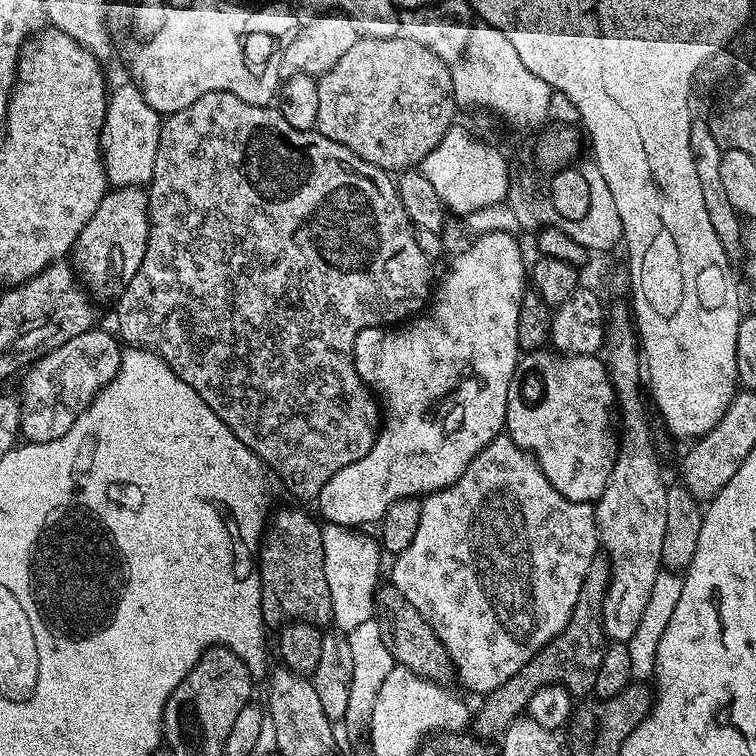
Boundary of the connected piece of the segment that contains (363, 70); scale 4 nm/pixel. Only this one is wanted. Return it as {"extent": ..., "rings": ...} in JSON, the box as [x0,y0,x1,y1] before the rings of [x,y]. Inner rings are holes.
{"extent":[316,35,458,174],"rings":[[[403,35],[391,36],[389,40],[375,38],[356,39],[354,46],[350,46],[350,50],[346,50],[346,54],[342,54],[342,58],[338,58],[338,62],[334,62],[334,66],[330,66],[328,73],[316,80],[316,85],[318,86],[316,128],[319,132],[326,138],[330,138],[334,142],[349,148],[353,156],[362,157],[366,163],[383,168],[389,174],[396,174],[401,170],[412,170],[423,165],[426,154],[430,154],[430,150],[434,150],[434,146],[438,146],[438,142],[442,142],[442,138],[446,138],[446,134],[457,123],[456,112],[458,113],[458,105],[454,98],[452,68],[445,60],[438,58],[438,54],[434,54],[434,50],[426,50],[426,46],[418,46],[418,42],[405,40]]]}

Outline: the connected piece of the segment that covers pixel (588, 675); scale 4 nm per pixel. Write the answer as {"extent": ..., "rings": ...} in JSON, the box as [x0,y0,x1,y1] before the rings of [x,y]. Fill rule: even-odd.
{"extent":[472,554,612,740],"rings":[[[598,554],[594,562],[590,562],[586,578],[582,578],[582,590],[578,590],[578,602],[574,602],[570,622],[566,622],[564,629],[525,667],[514,674],[513,678],[507,679],[502,686],[496,687],[483,697],[482,706],[475,711],[472,718],[472,730],[479,739],[496,740],[503,737],[506,729],[527,709],[529,699],[544,684],[560,684],[576,698],[592,692],[594,682],[598,682],[598,670],[602,666],[606,647],[602,606],[610,586],[611,573],[612,563],[607,556]]]}

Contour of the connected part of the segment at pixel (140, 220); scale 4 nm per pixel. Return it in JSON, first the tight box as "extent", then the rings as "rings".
{"extent":[70,187,149,301],"rings":[[[143,187],[109,190],[98,210],[94,210],[94,218],[82,226],[70,253],[79,279],[97,301],[115,301],[124,293],[126,286],[130,286],[130,278],[134,278],[134,274],[138,274],[138,266],[142,266],[149,234],[147,191]]]}

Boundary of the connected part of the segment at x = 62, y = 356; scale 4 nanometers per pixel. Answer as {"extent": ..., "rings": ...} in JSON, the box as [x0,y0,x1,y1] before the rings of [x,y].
{"extent":[18,327,122,444],"rings":[[[94,327],[86,334],[78,334],[78,338],[70,338],[70,342],[62,342],[62,346],[45,352],[23,373],[24,389],[18,392],[20,436],[27,443],[41,444],[54,442],[54,438],[62,438],[62,434],[66,434],[66,430],[74,426],[78,414],[82,414],[82,410],[86,410],[86,406],[90,406],[92,399],[112,381],[114,374],[118,374],[122,351],[121,341],[111,331],[110,333],[100,331],[99,327]]]}

